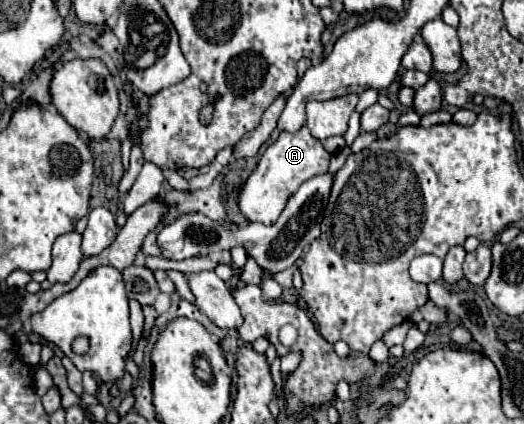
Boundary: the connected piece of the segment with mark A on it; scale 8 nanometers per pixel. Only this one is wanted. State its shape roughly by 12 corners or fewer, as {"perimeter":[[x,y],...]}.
{"perimeter":[[307,126],[281,132],[237,192],[249,222],[275,224],[331,154]]}

